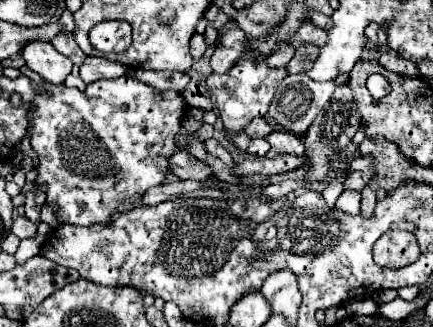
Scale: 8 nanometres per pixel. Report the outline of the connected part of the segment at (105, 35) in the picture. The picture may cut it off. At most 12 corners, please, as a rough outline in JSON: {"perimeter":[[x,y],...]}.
{"perimeter":[[99,22],[89,40],[97,50],[123,52],[131,46],[127,22]]}

